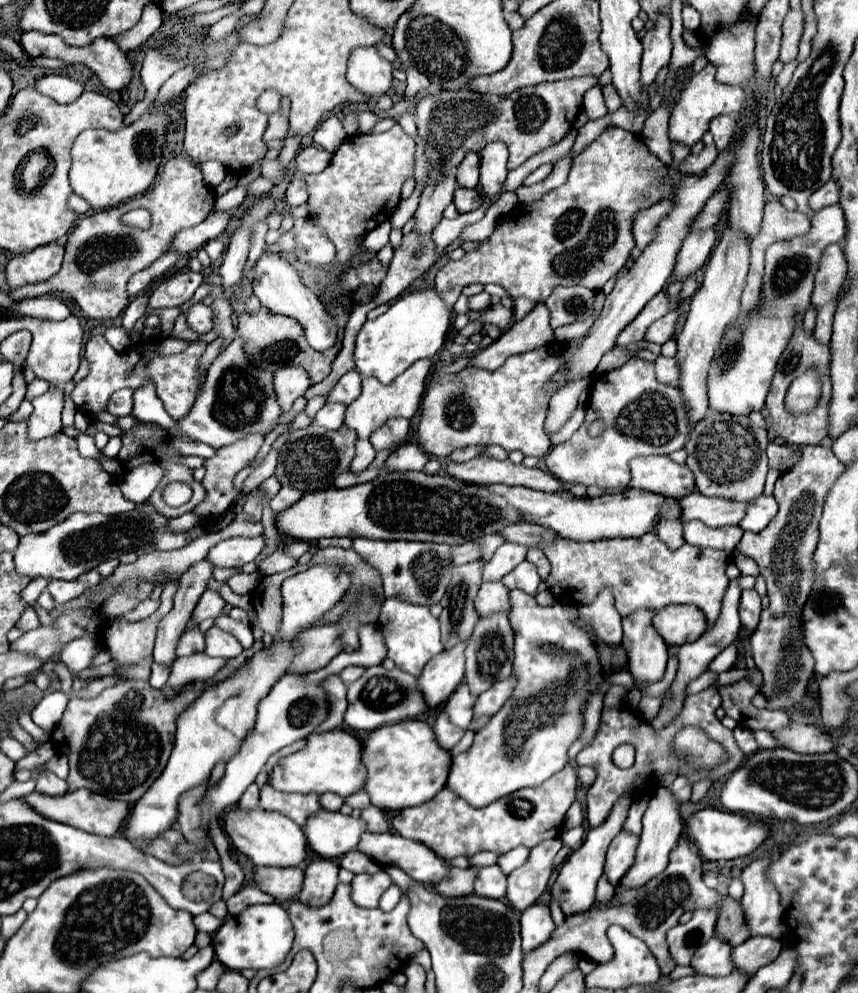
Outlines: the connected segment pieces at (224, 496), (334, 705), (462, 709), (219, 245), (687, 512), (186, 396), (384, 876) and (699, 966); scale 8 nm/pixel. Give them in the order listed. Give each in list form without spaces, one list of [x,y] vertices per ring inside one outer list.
[[[250,433],[248,437],[244,437],[244,439],[240,439],[240,441],[232,443],[232,445],[222,447],[220,451],[216,451],[214,457],[204,461],[206,475],[202,479],[202,487],[206,489],[206,499],[196,509],[192,509],[192,513],[196,513],[200,519],[208,521],[208,517],[220,517],[220,513],[226,513],[226,511],[232,509],[236,497],[240,495],[240,491],[234,487],[234,477],[238,475],[238,471],[242,471],[248,465],[248,461],[252,461],[256,457],[262,441],[264,441],[262,435]]]
[[[330,675],[322,681],[324,691],[328,693],[328,717],[324,723],[316,727],[316,733],[320,731],[332,731],[344,723],[344,713],[346,713],[346,685],[338,675]]]
[[[462,683],[454,693],[452,697],[446,701],[444,705],[444,711],[448,713],[450,721],[462,729],[466,729],[472,721],[472,705],[476,703],[476,697],[472,697],[470,689],[468,689],[468,683]]]
[[[212,239],[212,241],[208,241],[208,243],[204,245],[204,249],[206,249],[206,253],[210,255],[210,259],[212,259],[212,261],[218,261],[218,259],[222,257],[222,253],[224,253],[226,245],[224,245],[222,241],[218,241],[218,239]]]
[[[694,491],[680,501],[682,507],[682,521],[698,519],[708,527],[724,527],[724,525],[738,525],[746,515],[748,501],[724,501],[722,497],[704,497],[702,493]]]
[[[102,335],[92,337],[84,349],[84,357],[90,361],[90,375],[82,383],[78,383],[72,391],[72,401],[76,403],[76,407],[88,415],[105,412],[114,391],[124,387],[138,389],[144,381],[152,379],[156,383],[158,397],[164,401],[168,415],[172,419],[182,419],[184,413],[188,413],[190,407],[194,405],[196,393],[202,387],[202,379],[196,379],[196,369],[198,369],[198,359],[202,357],[206,345],[192,343],[186,351],[170,357],[156,355],[154,347],[156,343],[138,343],[126,349],[124,353],[118,353]]]
[[[380,871],[374,875],[356,875],[352,881],[352,899],[360,907],[378,907],[380,895],[392,885],[388,873]]]
[[[716,937],[700,945],[696,951],[696,957],[692,957],[692,969],[700,975],[712,975],[712,977],[726,977],[732,973],[732,947]]]

